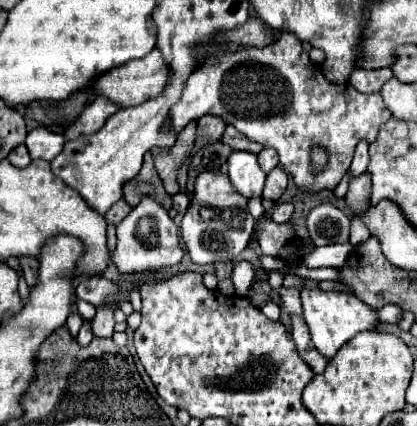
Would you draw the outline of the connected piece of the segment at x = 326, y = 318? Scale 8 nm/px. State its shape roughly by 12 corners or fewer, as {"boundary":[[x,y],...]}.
{"boundary":[[304,288],[304,320],[316,350],[334,358],[380,322],[360,298]]}

